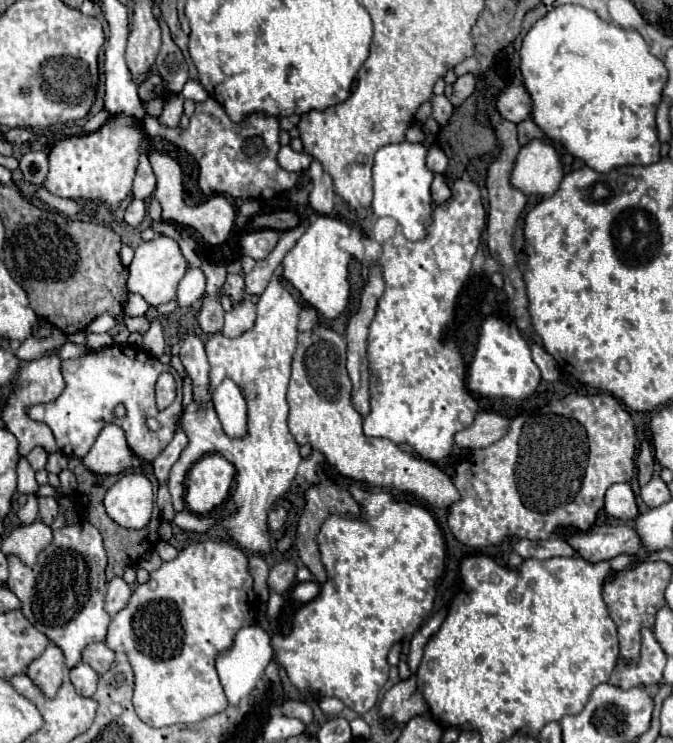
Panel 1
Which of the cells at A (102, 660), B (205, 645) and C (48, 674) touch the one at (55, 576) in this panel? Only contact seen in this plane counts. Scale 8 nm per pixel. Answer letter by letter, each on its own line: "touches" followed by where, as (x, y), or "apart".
A: touches (88, 645)
B: touches (107, 628)
C: touches (61, 651)

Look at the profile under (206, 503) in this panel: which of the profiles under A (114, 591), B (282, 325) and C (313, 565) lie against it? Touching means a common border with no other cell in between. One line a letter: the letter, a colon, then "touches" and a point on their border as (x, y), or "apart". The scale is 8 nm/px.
A: apart
B: touches (201, 457)
C: apart

